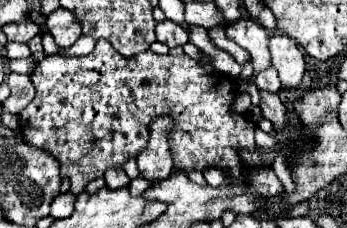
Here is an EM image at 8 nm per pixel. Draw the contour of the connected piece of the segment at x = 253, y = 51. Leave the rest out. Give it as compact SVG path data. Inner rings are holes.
M237 20L235 24L231 24L231 28L225 28L225 34L229 40L233 40L251 54L253 74L249 78L240 77L240 81L247 84L254 82L259 72L271 66L271 56L267 52L267 40L269 40L267 30L255 20Z

